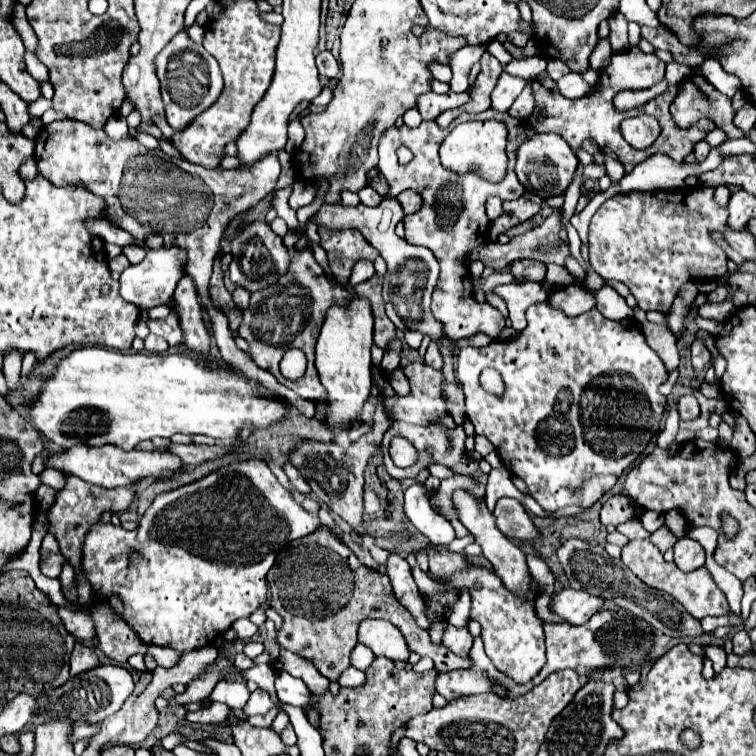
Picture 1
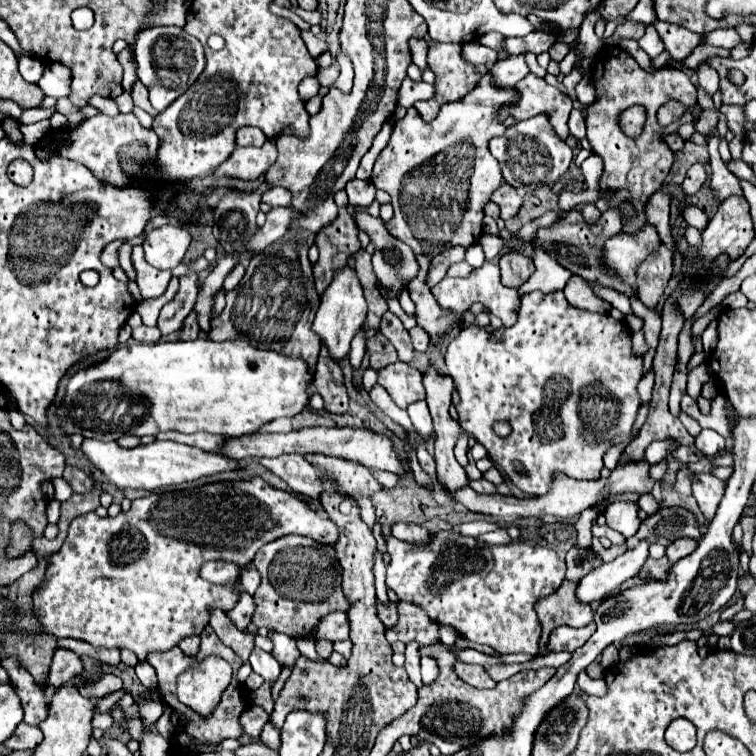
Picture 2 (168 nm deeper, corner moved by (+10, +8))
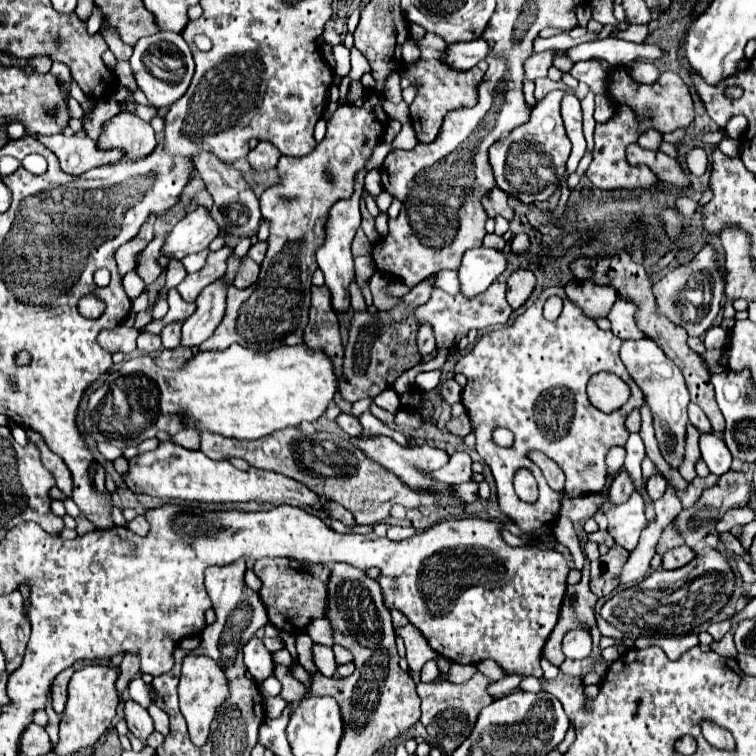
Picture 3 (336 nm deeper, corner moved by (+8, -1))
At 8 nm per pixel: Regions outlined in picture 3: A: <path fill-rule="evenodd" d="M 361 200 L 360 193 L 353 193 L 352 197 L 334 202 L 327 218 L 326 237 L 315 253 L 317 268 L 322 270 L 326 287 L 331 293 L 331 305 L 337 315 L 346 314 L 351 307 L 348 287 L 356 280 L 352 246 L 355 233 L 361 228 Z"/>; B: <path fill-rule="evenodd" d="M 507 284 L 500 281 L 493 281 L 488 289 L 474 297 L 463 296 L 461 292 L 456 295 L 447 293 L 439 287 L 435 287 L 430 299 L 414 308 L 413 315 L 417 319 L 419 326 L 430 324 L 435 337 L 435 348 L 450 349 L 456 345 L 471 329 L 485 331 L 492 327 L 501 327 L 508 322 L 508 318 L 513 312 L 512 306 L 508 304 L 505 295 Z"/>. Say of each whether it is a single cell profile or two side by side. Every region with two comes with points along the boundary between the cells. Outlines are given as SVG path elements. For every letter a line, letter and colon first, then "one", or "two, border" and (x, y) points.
A: one
B: one

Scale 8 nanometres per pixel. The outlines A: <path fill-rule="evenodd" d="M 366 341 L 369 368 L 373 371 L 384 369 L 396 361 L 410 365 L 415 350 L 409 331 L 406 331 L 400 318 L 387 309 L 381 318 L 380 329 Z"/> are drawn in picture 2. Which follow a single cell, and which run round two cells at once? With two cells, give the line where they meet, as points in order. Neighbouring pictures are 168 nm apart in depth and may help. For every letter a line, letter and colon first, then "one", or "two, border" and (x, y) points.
A: two, border (378, 332), (393, 346), (398, 360)

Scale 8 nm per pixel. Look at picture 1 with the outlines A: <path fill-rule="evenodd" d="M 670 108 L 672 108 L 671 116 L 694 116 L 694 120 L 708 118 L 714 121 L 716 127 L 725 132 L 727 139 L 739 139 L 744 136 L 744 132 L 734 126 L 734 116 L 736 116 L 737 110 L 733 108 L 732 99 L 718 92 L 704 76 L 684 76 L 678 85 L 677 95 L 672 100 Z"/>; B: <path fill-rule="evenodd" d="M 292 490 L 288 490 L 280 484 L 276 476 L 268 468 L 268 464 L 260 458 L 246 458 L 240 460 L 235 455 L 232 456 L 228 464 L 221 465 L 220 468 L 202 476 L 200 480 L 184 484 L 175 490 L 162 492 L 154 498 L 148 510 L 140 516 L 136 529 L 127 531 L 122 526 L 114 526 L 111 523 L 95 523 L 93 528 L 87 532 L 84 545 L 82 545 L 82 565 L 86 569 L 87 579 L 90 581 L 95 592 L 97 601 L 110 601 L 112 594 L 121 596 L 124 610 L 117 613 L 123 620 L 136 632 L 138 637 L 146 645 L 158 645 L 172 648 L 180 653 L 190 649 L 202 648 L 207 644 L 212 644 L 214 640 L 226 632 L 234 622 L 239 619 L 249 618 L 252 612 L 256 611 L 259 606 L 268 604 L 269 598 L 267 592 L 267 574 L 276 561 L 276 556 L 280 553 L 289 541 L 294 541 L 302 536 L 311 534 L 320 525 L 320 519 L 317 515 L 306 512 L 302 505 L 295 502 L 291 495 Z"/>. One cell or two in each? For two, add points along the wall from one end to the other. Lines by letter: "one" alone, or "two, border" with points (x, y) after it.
A: one
B: one

